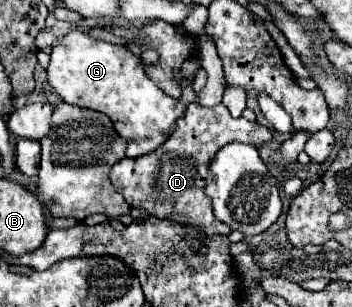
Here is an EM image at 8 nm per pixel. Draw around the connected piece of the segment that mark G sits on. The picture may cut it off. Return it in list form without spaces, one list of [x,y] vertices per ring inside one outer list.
[[[79,29],[67,33],[53,47],[47,79],[65,103],[105,113],[113,121],[117,133],[129,141],[127,157],[141,157],[161,147],[171,135],[175,119],[185,115],[187,109],[183,99],[173,99],[155,85],[145,73],[141,59],[127,47],[91,39]]]

